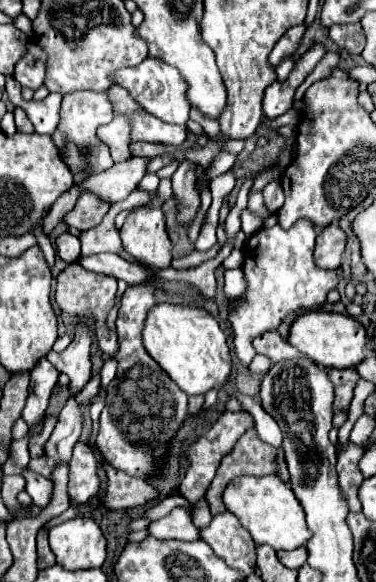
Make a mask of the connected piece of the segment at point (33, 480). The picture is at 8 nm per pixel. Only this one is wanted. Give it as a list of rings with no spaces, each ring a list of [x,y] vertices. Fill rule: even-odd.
[[[24,470],[24,480],[26,480],[26,492],[32,496],[32,502],[40,508],[46,508],[52,500],[52,482],[48,478],[42,478],[36,472]]]

